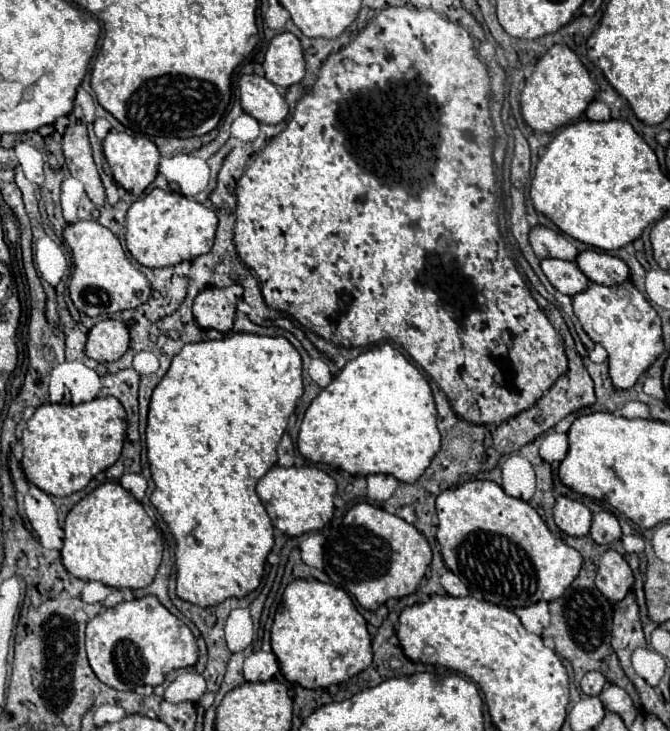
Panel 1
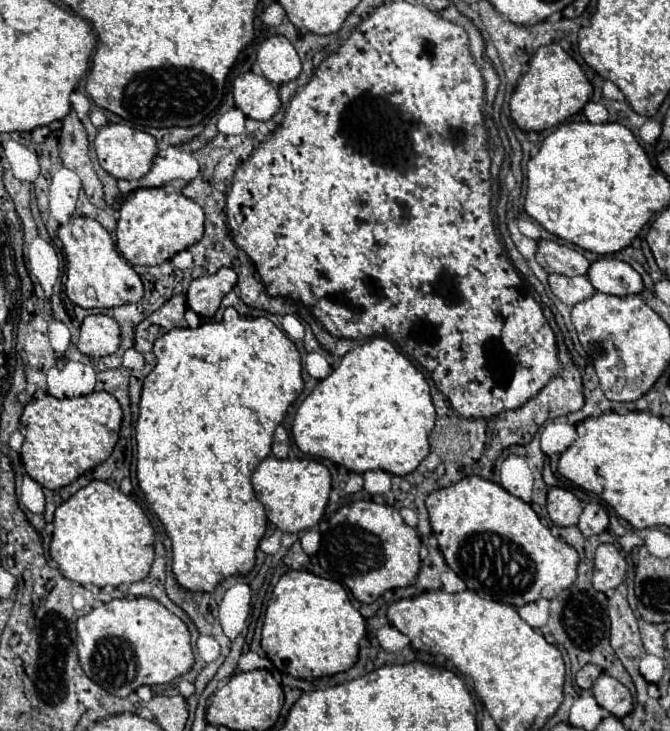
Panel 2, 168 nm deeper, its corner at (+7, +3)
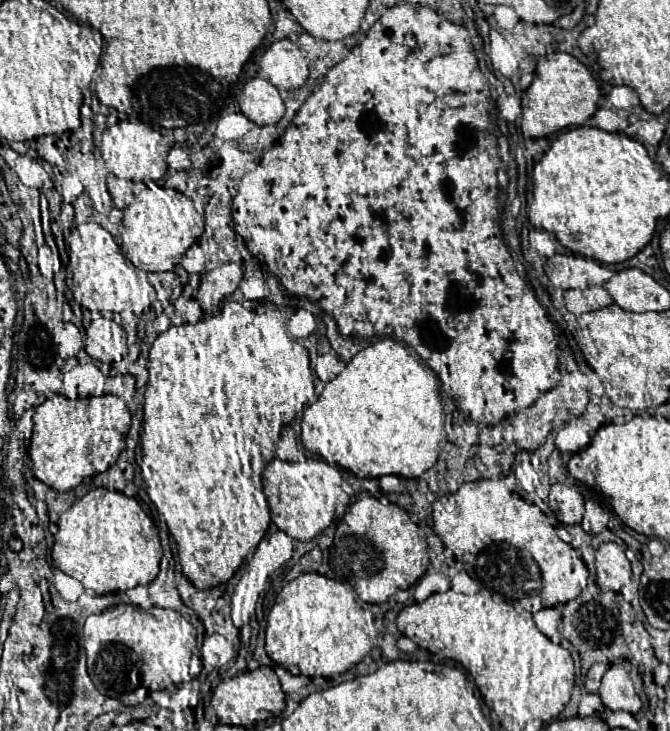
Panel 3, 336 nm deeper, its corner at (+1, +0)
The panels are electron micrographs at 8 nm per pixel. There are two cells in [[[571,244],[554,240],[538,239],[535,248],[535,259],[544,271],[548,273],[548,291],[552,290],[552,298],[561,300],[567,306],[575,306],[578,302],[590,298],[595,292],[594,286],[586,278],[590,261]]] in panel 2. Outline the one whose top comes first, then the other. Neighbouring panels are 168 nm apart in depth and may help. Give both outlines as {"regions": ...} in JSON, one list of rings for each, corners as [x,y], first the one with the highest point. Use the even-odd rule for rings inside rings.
{"regions":[[[[538,239],[535,259],[546,273],[563,276],[586,275],[590,261],[571,244],[554,240]]],[[[548,273],[548,291],[552,290],[552,298],[561,300],[567,306],[575,306],[578,302],[590,298],[595,292],[586,275],[563,276],[563,274]]]]}

